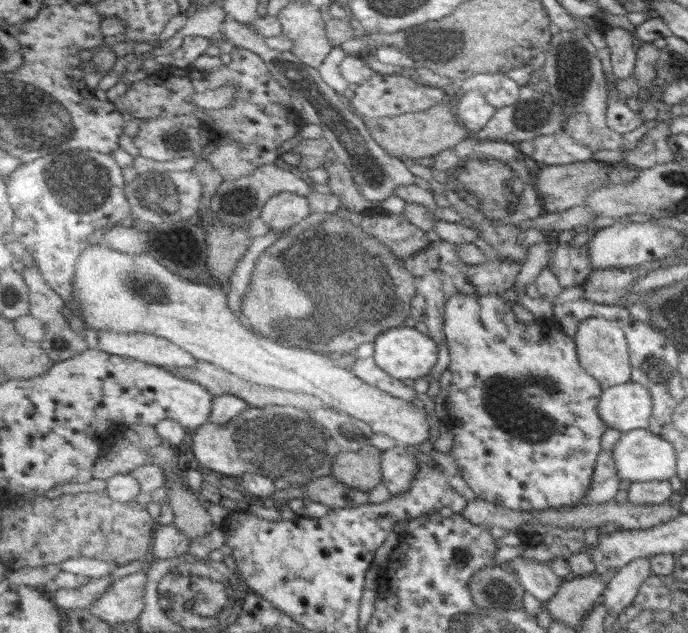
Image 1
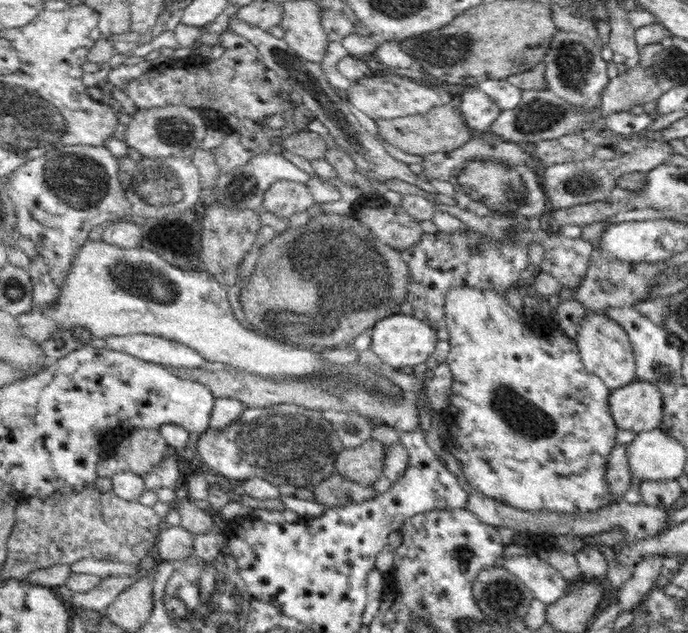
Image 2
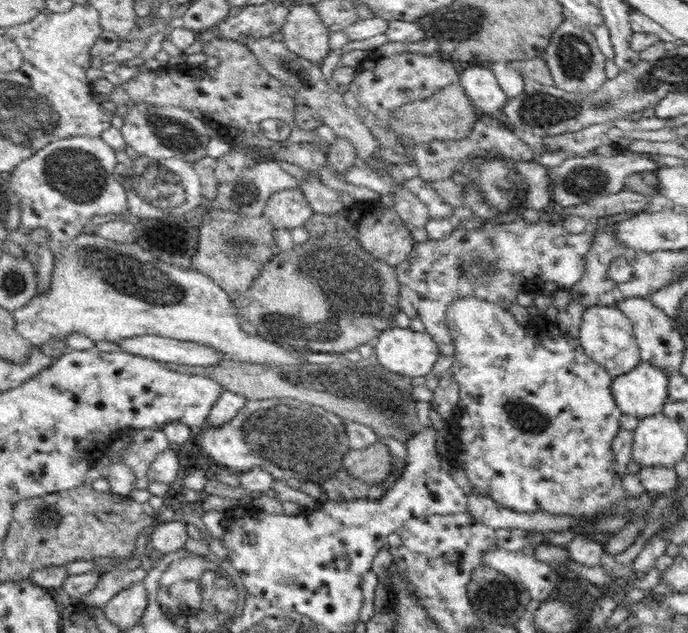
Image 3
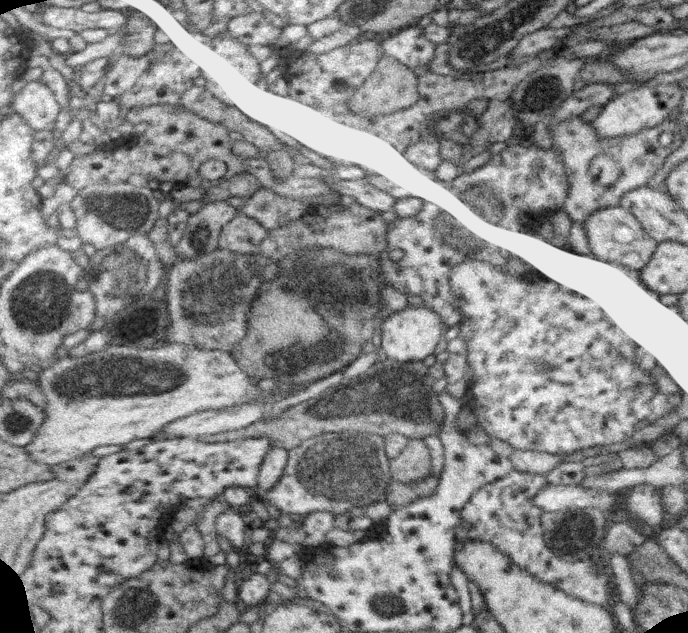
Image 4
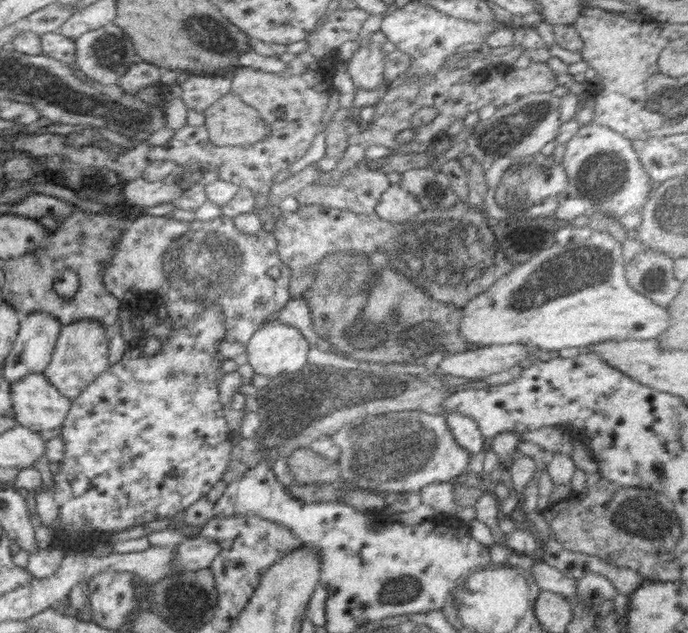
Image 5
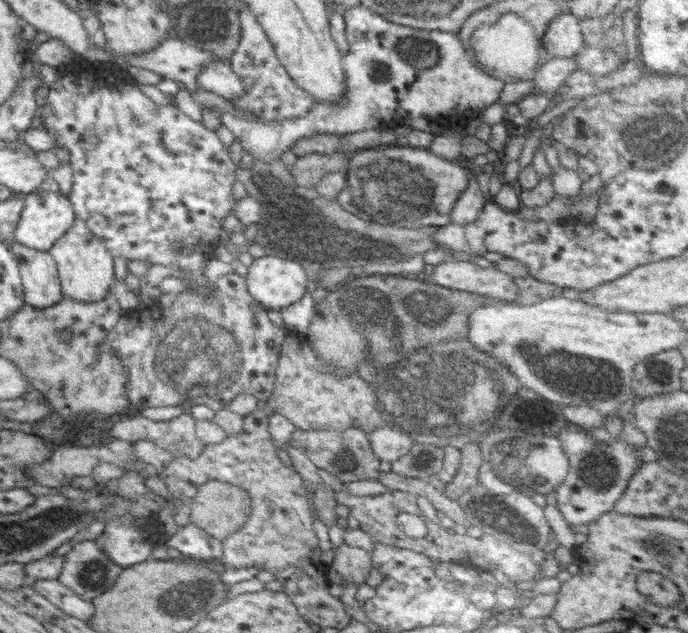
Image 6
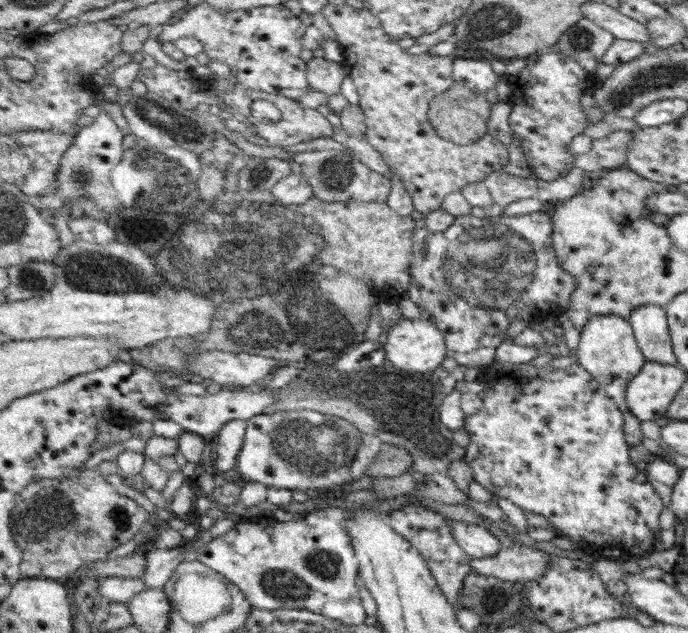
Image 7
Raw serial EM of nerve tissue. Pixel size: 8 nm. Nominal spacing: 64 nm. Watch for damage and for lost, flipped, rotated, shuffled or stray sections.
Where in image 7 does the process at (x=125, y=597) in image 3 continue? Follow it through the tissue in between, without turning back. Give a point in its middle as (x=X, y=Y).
(x=152, y=609)

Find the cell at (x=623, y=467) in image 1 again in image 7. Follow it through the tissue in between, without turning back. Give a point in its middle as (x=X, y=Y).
(x=684, y=438)

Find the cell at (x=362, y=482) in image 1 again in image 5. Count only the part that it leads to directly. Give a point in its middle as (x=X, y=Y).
(x=306, y=468)

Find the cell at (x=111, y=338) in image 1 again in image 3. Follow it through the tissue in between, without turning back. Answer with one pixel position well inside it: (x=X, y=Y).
(x=166, y=350)

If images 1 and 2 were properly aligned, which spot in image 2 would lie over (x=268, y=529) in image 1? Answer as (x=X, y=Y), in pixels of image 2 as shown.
(x=272, y=533)

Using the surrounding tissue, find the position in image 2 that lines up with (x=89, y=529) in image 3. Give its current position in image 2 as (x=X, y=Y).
(x=97, y=529)

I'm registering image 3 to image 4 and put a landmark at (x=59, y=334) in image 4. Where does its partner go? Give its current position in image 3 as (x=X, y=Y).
(x=86, y=208)

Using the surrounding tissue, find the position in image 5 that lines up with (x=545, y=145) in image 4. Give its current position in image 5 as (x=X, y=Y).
(x=113, y=233)

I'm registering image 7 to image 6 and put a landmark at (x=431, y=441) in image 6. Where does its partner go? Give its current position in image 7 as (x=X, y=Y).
(x=249, y=198)

